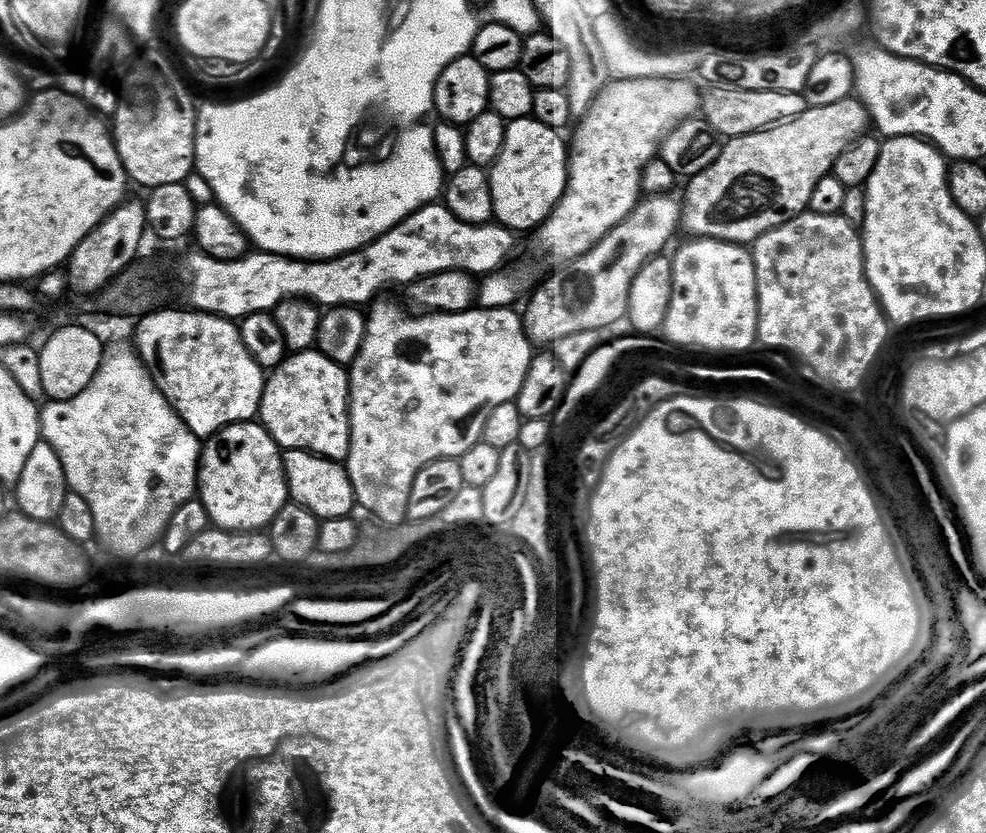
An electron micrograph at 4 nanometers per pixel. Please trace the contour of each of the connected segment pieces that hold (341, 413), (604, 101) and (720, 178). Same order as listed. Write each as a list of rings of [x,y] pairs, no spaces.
[[[319,350],[293,352],[264,381],[259,423],[284,450],[313,452],[327,460],[344,462],[350,450],[350,418],[348,417],[348,374],[343,364],[336,364]]]
[[[643,77],[641,80],[612,80],[597,91],[595,100],[583,113],[584,121],[576,132],[576,141],[570,144],[568,158],[568,188],[558,206],[548,215],[545,224],[535,229],[532,240],[532,260],[536,264],[563,266],[586,255],[593,246],[602,242],[610,230],[636,209],[642,199],[642,170],[657,159],[664,139],[680,124],[693,119],[702,108],[702,92],[688,78],[660,79]]]
[[[849,98],[844,101],[831,103],[830,106],[809,107],[802,114],[798,114],[798,118],[788,120],[785,124],[776,124],[773,128],[767,128],[761,132],[731,137],[731,139],[721,147],[720,153],[718,154],[718,162],[714,162],[714,166],[702,170],[702,174],[691,177],[691,179],[687,181],[688,204],[686,200],[686,207],[682,212],[683,223],[687,225],[687,227],[689,224],[689,226],[696,231],[693,233],[702,240],[721,240],[726,244],[739,244],[741,246],[751,246],[755,244],[758,238],[762,238],[770,230],[774,230],[778,226],[790,222],[795,216],[801,216],[804,212],[808,211],[810,194],[814,194],[814,186],[818,186],[818,182],[822,182],[822,178],[826,178],[830,175],[832,167],[836,165],[840,155],[842,155],[850,145],[857,144],[860,140],[864,139],[869,128],[870,117],[866,106],[859,98]]]

